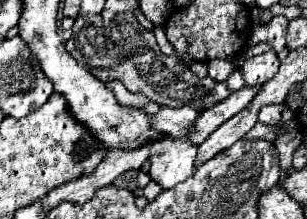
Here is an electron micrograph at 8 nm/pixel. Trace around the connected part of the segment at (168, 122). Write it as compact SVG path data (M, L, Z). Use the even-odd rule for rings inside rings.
M160 106L160 110L152 114L152 126L162 134L172 134L174 138L178 138L192 126L196 118L198 118L198 112L192 110L190 106L182 106L182 108Z

